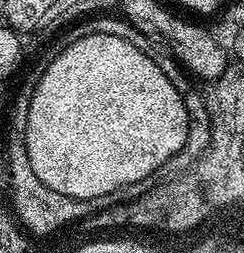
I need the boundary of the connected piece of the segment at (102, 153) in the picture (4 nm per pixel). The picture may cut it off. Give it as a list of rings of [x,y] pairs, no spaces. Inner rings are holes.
[[[92,34],[82,38],[73,38],[70,43],[70,46],[63,47],[49,63],[44,63],[39,84],[33,90],[27,112],[27,132],[25,133],[27,156],[31,160],[31,168],[35,168],[35,176],[39,176],[39,180],[43,180],[43,184],[47,184],[47,188],[55,188],[55,192],[66,194],[72,198],[107,196],[127,184],[135,184],[147,176],[151,176],[151,172],[158,170],[164,162],[171,160],[171,156],[175,156],[175,152],[179,152],[183,148],[189,131],[189,113],[185,107],[185,96],[179,88],[175,88],[175,84],[171,84],[171,80],[165,75],[163,68],[159,68],[159,64],[155,64],[155,60],[151,60],[151,56],[147,56],[139,48],[135,48],[135,44],[131,44],[119,36]]]

